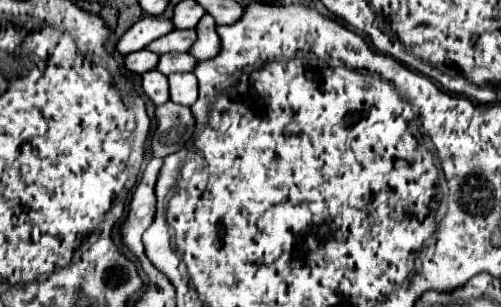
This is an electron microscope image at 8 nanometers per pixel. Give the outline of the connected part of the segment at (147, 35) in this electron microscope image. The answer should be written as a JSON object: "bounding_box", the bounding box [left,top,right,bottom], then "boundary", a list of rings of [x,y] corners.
{"bounding_box":[117,16,173,54],"boundary":[[[143,16],[139,22],[135,22],[119,40],[117,40],[117,52],[129,54],[141,50],[145,44],[169,34],[173,30],[173,24],[163,18],[155,16]]]}

